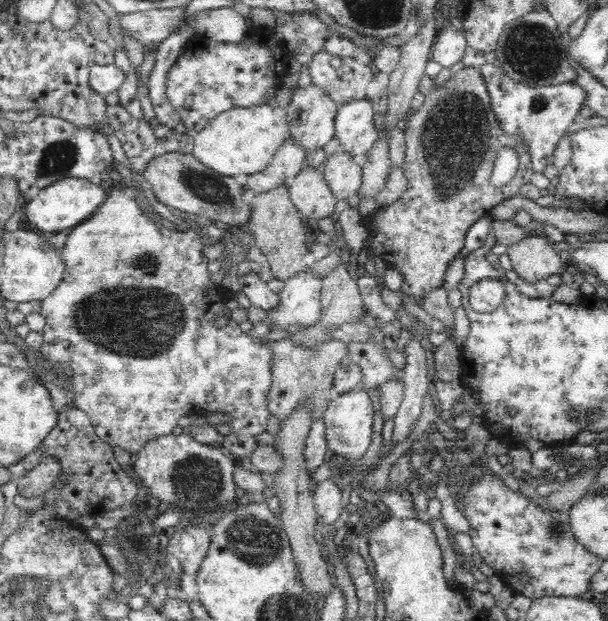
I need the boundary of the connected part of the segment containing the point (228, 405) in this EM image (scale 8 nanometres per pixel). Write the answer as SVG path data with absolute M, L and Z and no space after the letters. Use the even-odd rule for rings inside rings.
M115 184L109 192L104 203L76 229L68 235L66 247L62 249L61 257L66 263L64 279L58 288L46 299L41 301L41 313L46 317L47 323L44 332L44 343L36 355L47 360L50 364L62 364L64 371L71 374L75 386L72 405L84 410L90 416L91 424L95 427L98 437L114 447L120 447L131 454L137 454L140 448L154 438L172 433L172 429L178 425L178 419L191 413L207 414L220 412L228 417L230 433L225 436L223 448L237 461L243 457L249 457L253 447L258 444L256 435L266 432L266 425L270 412L267 409L267 396L273 385L272 367L274 367L275 355L272 346L262 343L259 338L248 335L240 329L240 323L234 319L228 319L224 327L218 327L216 321L220 319L220 313L228 309L228 303L234 293L218 286L212 281L212 273L208 271L208 263L211 262L204 255L204 237L189 228L188 231L176 231L170 227L164 227L160 222L152 221L146 211L140 209L138 197L134 192L123 186Z

